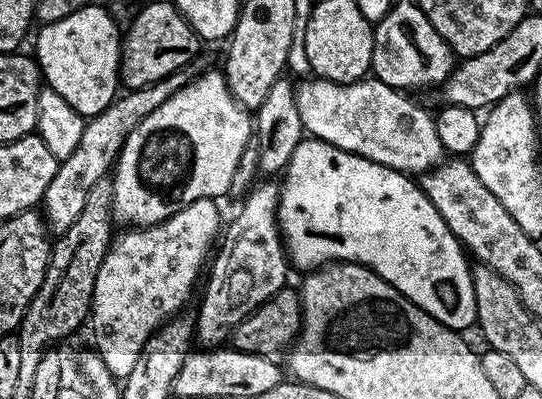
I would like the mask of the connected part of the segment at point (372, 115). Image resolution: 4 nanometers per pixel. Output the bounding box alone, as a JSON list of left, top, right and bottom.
[294,78,444,174]

